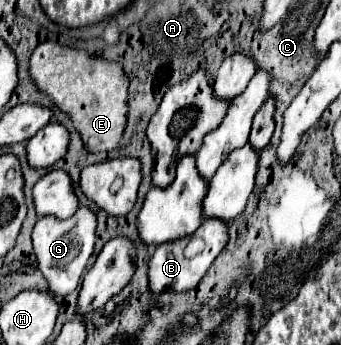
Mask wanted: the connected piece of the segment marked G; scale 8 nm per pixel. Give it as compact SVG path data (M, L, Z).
M79 207L77 213L65 221L59 221L53 217L39 217L33 229L33 249L37 255L39 269L45 275L49 283L49 291L53 295L67 295L79 285L79 279L87 267L87 261L93 255L95 227L97 227L95 213L87 207Z

